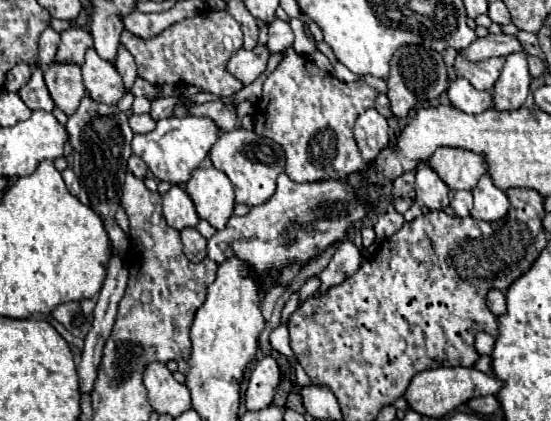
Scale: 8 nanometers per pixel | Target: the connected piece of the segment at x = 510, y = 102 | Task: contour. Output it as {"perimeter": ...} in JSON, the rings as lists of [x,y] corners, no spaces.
{"perimeter":[[[512,53],[506,57],[506,65],[492,89],[492,109],[494,111],[514,111],[520,109],[530,91],[530,73],[526,65],[526,53]]]}

